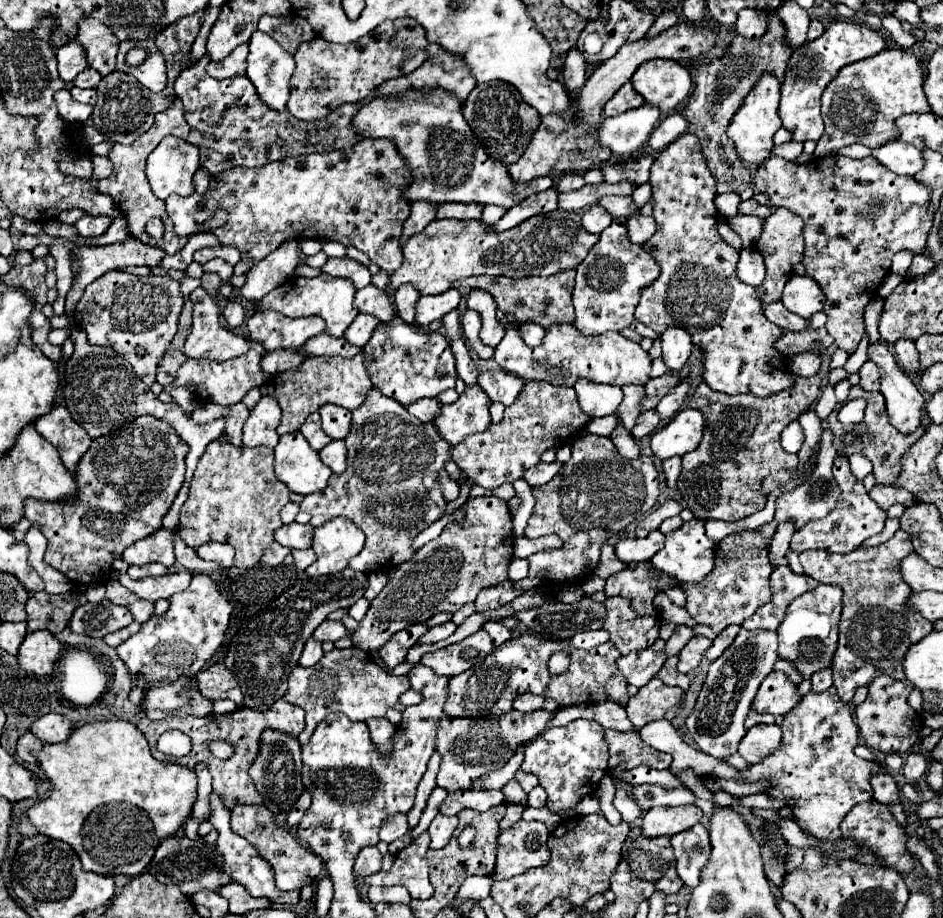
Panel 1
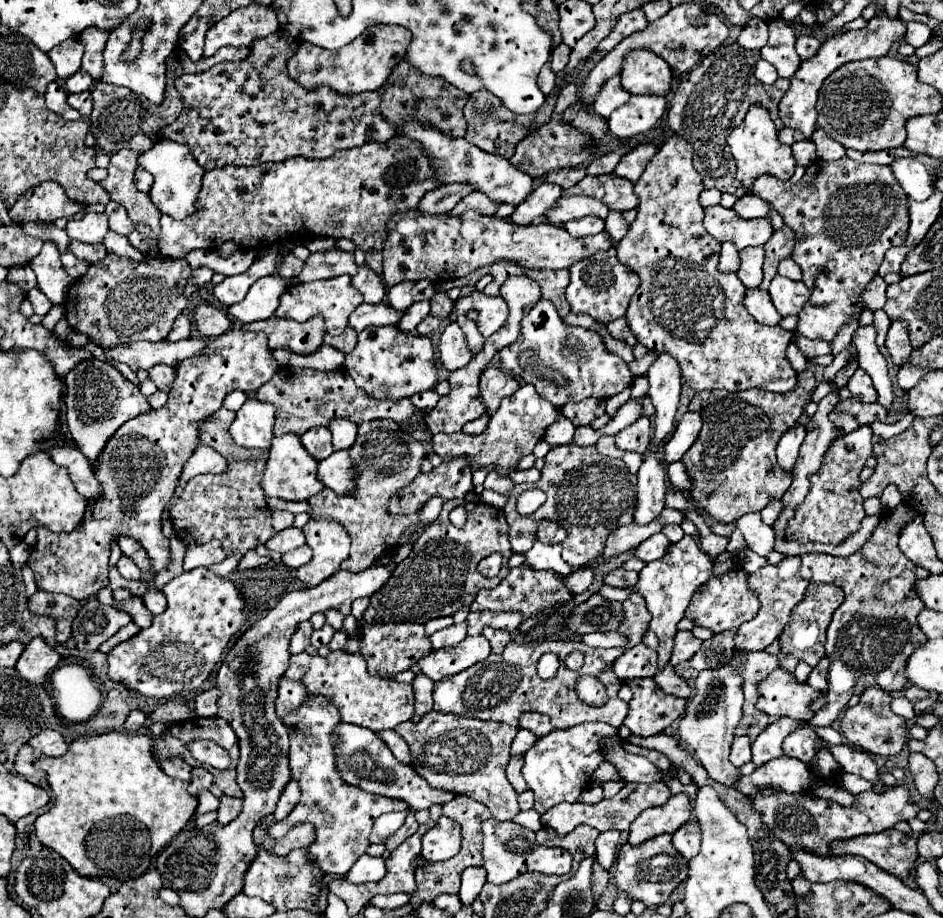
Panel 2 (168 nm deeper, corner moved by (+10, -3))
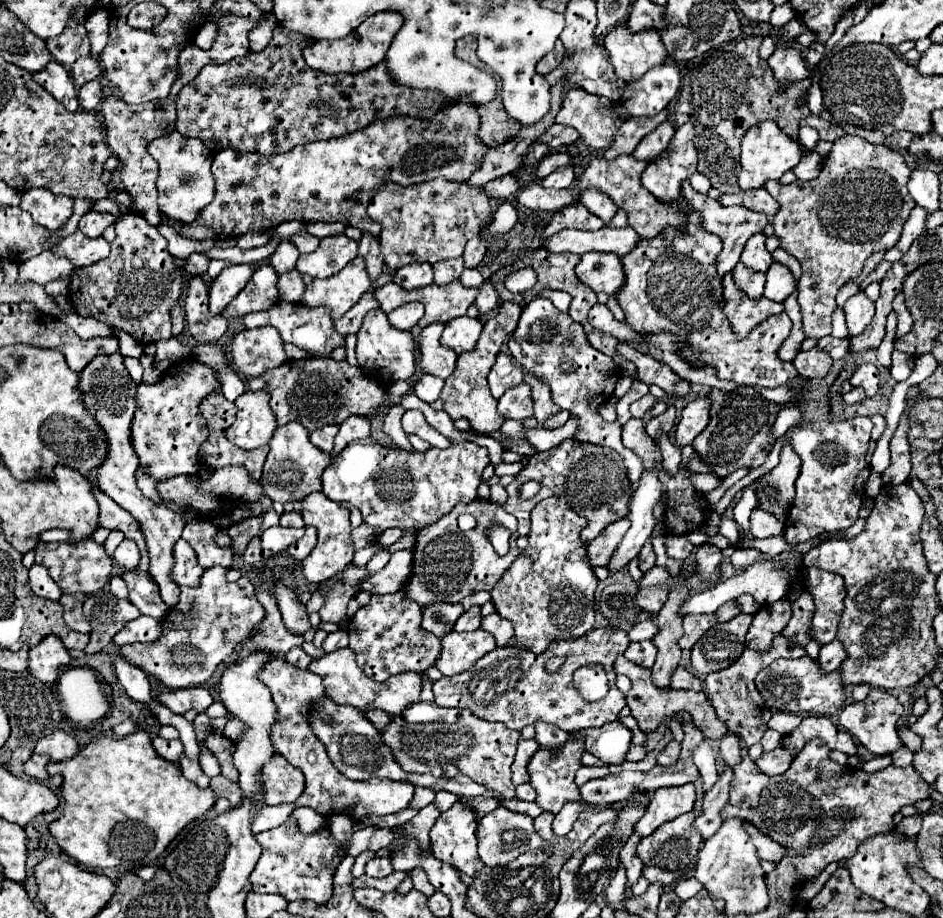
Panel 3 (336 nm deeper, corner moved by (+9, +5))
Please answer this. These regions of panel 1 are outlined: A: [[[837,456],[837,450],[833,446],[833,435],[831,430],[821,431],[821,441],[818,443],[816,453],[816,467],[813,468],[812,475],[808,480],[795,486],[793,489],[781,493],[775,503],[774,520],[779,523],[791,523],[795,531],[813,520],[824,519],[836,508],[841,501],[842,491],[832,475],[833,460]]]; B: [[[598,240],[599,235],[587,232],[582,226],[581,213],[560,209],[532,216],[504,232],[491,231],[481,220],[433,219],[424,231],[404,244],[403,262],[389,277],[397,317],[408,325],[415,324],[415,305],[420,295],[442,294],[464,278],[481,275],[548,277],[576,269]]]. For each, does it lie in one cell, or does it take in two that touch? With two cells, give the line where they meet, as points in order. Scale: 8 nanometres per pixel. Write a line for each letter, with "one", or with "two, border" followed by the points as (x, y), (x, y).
A: one
B: two, border (391, 292), (403, 284), (410, 284), (421, 294)

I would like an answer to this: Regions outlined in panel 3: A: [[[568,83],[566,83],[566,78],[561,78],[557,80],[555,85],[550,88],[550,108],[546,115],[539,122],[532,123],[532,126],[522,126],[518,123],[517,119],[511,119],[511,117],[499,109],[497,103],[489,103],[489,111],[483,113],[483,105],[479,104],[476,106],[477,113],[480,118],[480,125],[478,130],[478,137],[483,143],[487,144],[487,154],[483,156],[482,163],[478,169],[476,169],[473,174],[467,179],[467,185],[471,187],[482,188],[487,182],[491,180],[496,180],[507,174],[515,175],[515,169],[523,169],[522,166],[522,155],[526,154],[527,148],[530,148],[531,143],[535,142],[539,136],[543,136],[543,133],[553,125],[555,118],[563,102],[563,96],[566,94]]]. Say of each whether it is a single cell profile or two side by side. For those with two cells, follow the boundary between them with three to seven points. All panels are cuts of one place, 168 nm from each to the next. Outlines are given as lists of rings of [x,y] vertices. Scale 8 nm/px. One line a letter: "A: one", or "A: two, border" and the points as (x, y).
A: two, border (521, 125), (512, 137), (499, 146), (488, 149)

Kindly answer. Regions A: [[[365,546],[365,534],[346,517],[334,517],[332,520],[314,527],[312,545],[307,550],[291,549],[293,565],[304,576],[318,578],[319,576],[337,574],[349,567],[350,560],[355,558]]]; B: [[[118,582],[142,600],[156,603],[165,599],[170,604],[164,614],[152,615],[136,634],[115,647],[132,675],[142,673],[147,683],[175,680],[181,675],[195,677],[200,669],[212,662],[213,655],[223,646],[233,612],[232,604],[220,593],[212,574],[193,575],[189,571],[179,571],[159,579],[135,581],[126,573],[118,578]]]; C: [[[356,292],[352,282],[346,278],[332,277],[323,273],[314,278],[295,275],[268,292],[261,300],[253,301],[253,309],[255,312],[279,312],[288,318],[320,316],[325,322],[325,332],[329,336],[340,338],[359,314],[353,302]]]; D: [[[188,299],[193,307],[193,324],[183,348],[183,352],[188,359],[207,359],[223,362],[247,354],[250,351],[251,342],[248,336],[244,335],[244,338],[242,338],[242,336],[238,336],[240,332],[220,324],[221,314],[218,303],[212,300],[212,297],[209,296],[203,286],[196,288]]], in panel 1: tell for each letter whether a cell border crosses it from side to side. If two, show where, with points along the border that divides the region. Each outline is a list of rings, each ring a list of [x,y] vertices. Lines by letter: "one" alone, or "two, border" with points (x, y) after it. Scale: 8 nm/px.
A: two, border (311, 547), (316, 559), (303, 573)
B: two, border (193, 575), (187, 587), (182, 591), (174, 593), (168, 599)
C: one
D: one

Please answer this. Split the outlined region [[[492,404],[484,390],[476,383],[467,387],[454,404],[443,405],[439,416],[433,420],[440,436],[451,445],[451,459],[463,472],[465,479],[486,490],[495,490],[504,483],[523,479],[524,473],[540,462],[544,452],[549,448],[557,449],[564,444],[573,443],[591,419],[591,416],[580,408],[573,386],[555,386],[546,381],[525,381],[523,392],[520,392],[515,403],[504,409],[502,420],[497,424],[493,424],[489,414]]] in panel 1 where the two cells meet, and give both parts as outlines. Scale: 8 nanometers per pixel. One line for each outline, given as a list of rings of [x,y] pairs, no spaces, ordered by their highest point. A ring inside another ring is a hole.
[[[525,381],[523,392],[520,392],[515,403],[504,409],[502,420],[497,424],[490,424],[484,432],[470,435],[463,443],[451,447],[451,459],[463,472],[465,479],[486,490],[495,490],[504,483],[523,479],[524,473],[538,464],[542,454],[549,448],[557,449],[564,444],[573,443],[575,437],[582,434],[590,419],[591,416],[580,408],[573,386],[555,386],[546,381]]]
[[[476,383],[467,387],[454,404],[443,405],[433,423],[440,436],[454,447],[463,443],[468,436],[484,432],[493,423],[489,414],[492,404]]]

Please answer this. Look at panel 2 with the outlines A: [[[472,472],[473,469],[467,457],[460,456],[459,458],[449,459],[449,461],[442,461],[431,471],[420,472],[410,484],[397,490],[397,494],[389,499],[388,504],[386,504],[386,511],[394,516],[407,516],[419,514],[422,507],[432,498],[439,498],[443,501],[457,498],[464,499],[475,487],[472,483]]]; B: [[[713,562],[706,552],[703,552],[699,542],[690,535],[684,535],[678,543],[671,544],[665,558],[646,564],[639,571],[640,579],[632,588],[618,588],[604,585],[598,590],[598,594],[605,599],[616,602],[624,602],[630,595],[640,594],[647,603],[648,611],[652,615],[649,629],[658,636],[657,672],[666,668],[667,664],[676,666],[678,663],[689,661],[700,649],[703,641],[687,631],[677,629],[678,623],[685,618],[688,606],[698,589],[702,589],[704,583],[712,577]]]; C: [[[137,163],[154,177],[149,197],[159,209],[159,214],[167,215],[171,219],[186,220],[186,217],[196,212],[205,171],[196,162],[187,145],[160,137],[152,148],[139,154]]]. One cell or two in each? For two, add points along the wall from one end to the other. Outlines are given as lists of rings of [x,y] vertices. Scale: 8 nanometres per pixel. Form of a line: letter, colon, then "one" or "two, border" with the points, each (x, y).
A: one
B: two, border (679, 630), (674, 636), (669, 663)
C: one

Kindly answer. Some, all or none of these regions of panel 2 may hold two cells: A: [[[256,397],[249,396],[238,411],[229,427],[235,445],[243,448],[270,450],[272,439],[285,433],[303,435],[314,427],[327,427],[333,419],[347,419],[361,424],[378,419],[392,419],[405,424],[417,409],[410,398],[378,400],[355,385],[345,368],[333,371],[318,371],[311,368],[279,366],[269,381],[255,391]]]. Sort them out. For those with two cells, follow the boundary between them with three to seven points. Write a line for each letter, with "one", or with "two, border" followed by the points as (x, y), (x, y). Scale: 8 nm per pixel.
A: two, border (255, 397), (269, 402), (274, 407), (272, 432), (275, 435)

